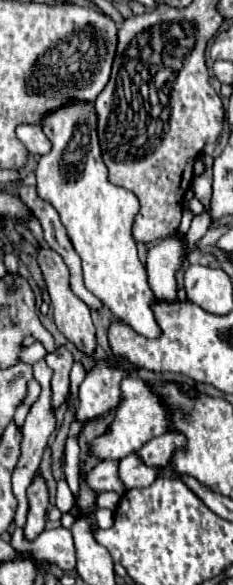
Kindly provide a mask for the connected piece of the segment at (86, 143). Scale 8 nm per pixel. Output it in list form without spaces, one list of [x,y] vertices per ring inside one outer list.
[[[69,101],[69,105],[61,105],[53,113],[47,113],[41,121],[43,133],[53,143],[53,149],[39,159],[37,167],[37,193],[39,197],[47,199],[59,213],[63,225],[67,227],[69,239],[81,257],[83,263],[83,277],[85,287],[99,297],[115,317],[123,319],[127,325],[131,325],[139,335],[143,337],[159,337],[161,329],[153,317],[151,303],[155,301],[153,291],[147,285],[147,273],[143,263],[137,257],[135,239],[133,239],[133,221],[139,209],[139,201],[135,193],[129,193],[127,189],[121,189],[109,181],[109,171],[105,169],[101,147],[97,139],[97,111],[93,109],[93,101]]]

